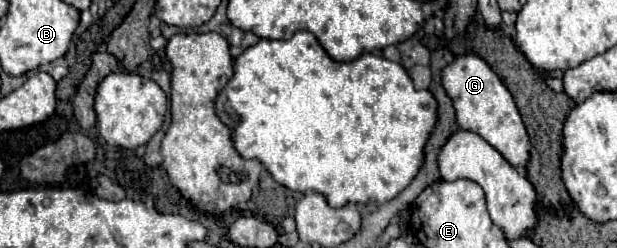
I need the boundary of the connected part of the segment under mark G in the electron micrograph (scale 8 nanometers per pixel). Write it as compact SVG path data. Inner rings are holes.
M477 54L457 56L451 64L443 68L441 82L449 98L453 100L459 128L473 130L485 138L493 148L497 148L511 166L525 166L529 160L529 136L521 122L519 110L499 80L499 76L489 68L489 64Z

